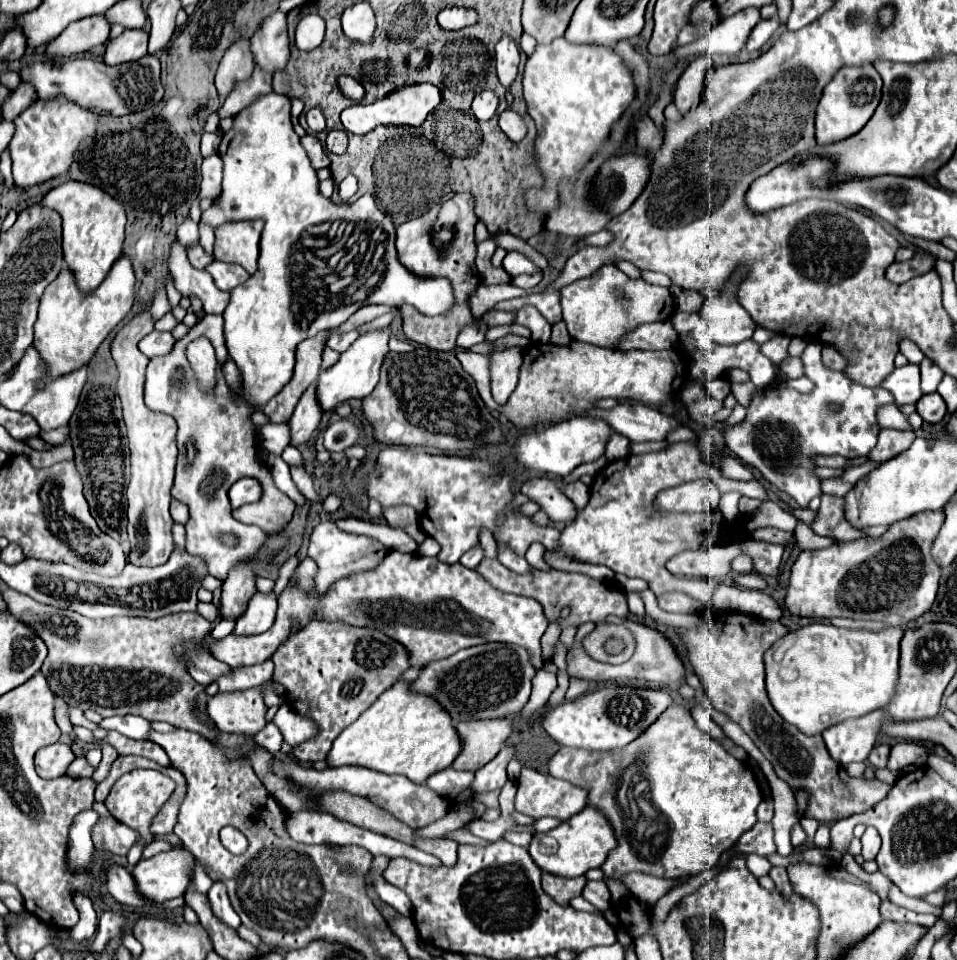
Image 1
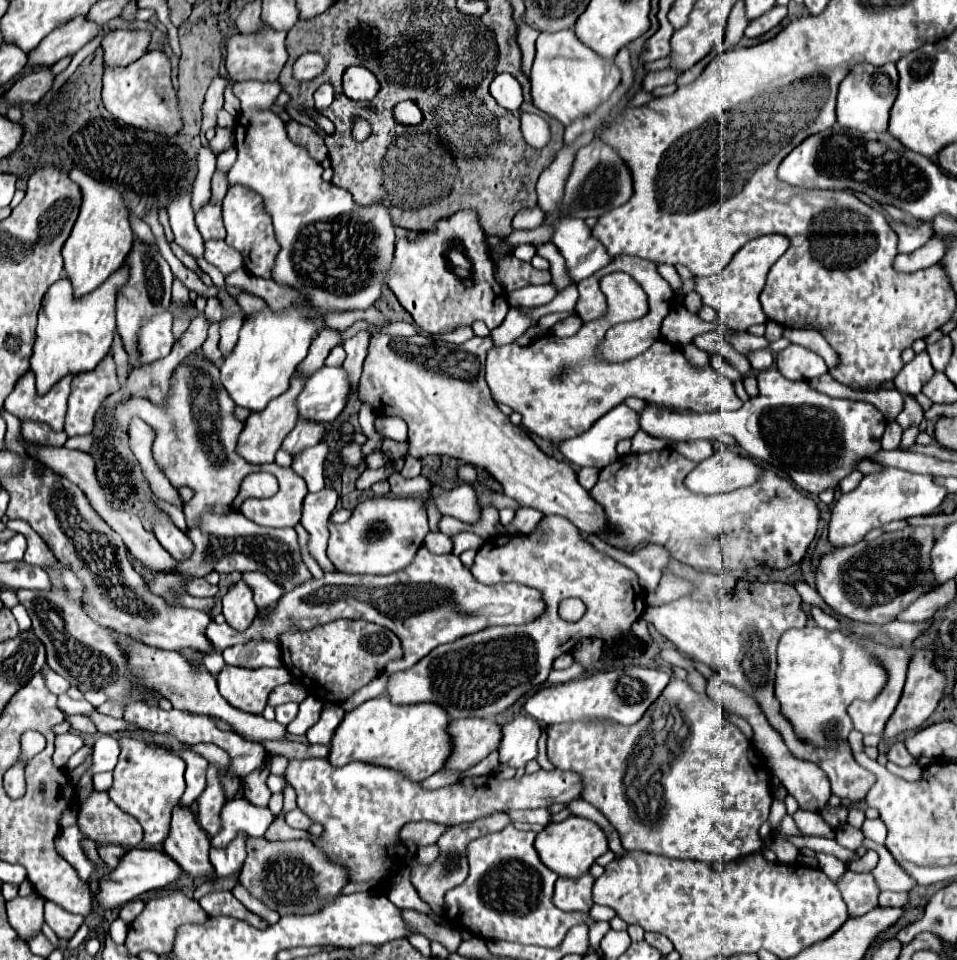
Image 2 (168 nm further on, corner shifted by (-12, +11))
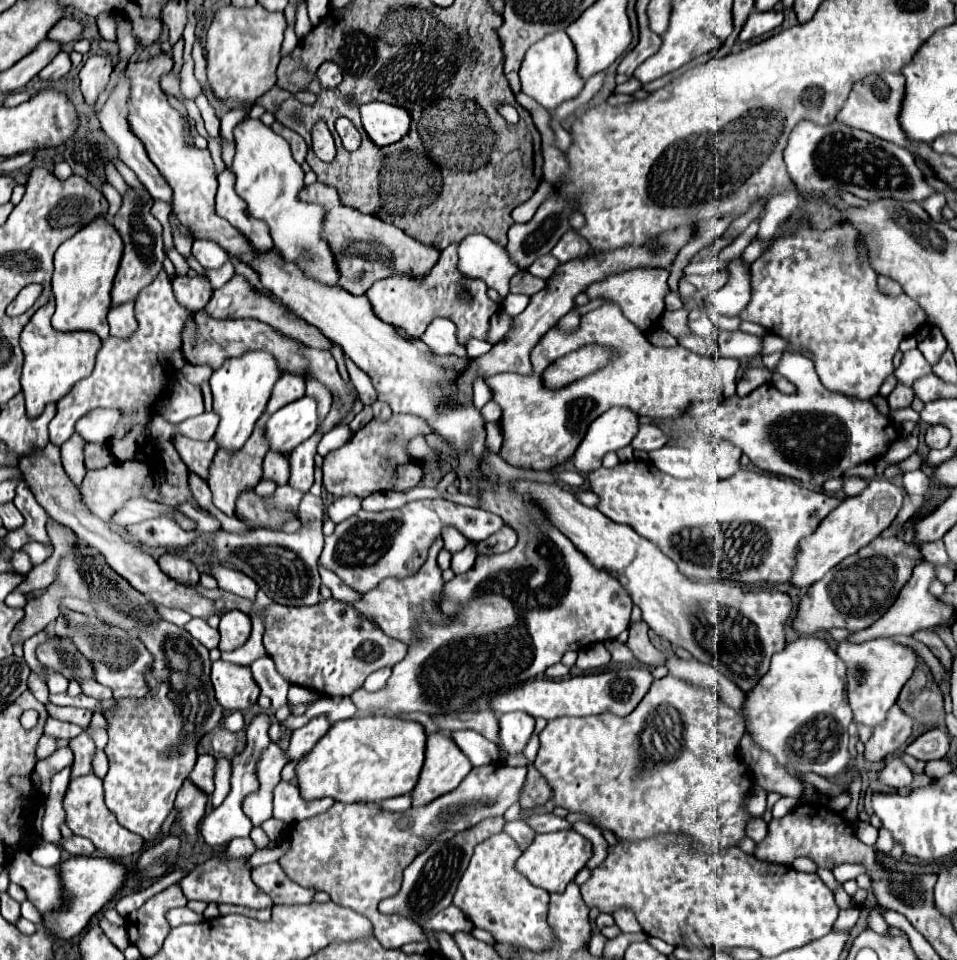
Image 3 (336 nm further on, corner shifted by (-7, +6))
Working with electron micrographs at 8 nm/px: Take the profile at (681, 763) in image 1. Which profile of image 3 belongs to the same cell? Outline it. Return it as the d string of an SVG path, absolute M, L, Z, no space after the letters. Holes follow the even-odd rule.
M673 675L655 679L651 683L651 689L647 691L647 697L643 697L643 701L627 717L615 717L613 713L603 713L603 715L591 715L591 717L559 717L547 723L547 727L539 735L541 747L539 747L539 753L533 765L539 769L539 773L543 773L543 777L547 777L553 797L551 801L547 801L547 805L539 805L539 809L525 809L525 811L521 809L521 817L527 819L539 813L551 813L555 807L567 807L569 811L587 813L595 821L597 827L611 829L619 839L645 839L655 833L685 833L693 837L695 845L703 849L705 853L711 853L715 847L735 847L737 841L745 837L745 825L751 819L751 815L741 805L753 785L745 765L737 757L737 747L739 747L743 733L745 733L743 717L739 717L739 713L735 713L735 709L731 709L729 705L723 705L723 701L719 701L715 693L709 693L709 689L699 689L697 685L677 679Z

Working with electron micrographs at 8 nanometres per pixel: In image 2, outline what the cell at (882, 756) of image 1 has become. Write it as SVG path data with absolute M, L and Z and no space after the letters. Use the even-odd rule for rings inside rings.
M894 742L890 748L888 748L888 760L898 764L898 766L910 766L914 762L912 756L908 756L908 750L904 746L904 742Z

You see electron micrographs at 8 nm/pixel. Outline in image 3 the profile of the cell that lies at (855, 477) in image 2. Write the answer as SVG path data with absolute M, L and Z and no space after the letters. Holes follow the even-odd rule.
M849 477L849 479L845 479L845 485L843 485L847 497L851 497L851 495L855 497L855 493L861 493L865 487L867 487L867 481L861 477Z

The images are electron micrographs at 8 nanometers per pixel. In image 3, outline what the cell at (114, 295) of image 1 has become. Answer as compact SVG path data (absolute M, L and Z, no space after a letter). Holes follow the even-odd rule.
M49 301L41 307L31 323L21 333L21 349L25 353L25 365L21 375L21 387L27 403L27 417L35 419L43 413L47 403L57 403L65 397L71 387L91 375L95 365L95 355L101 347L101 339L89 331L75 331L75 333L59 333L51 327L51 315L55 311L55 303Z

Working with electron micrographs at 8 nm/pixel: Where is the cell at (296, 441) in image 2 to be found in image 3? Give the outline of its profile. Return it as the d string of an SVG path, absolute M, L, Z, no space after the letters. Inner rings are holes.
M269 451L263 463L263 479L273 481L275 485L285 485L289 481L289 457Z

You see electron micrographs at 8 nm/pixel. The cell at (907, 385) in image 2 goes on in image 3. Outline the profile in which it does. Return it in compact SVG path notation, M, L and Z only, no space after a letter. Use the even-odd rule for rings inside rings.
M919 349L905 351L899 369L895 369L897 379L905 385L913 385L915 379L919 379L923 375L929 375L929 373L931 373L931 365L925 361L925 357L921 355Z

